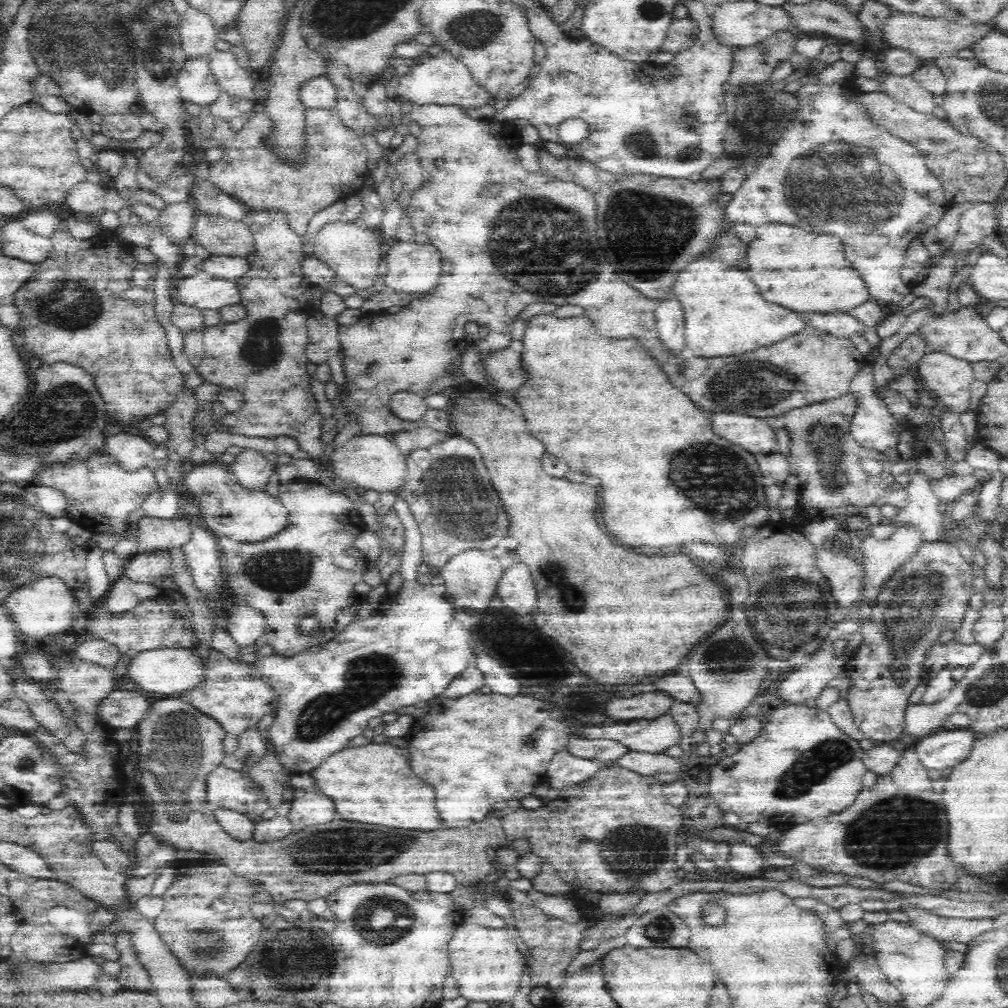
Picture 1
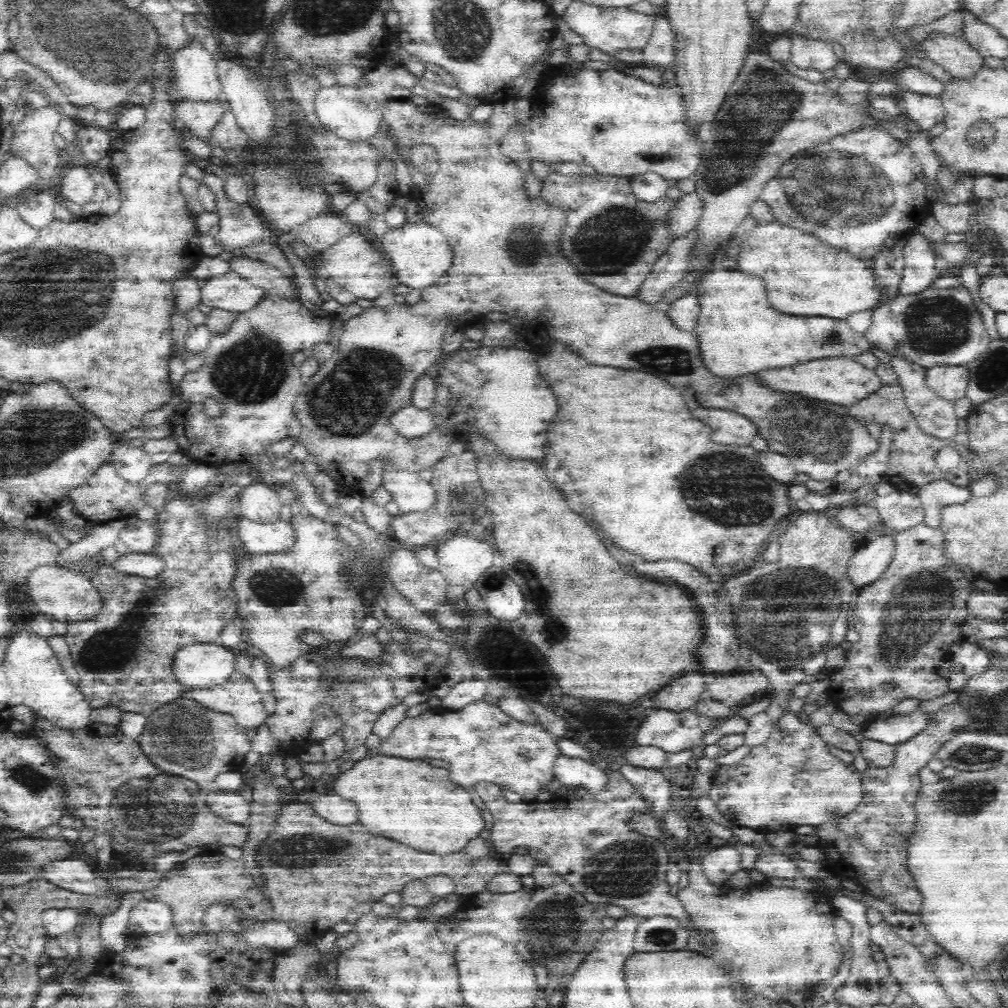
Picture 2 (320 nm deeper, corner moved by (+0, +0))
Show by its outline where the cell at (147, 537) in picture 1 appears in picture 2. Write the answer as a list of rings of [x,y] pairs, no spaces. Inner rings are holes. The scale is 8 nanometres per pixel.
[[[131,519],[120,531],[119,547],[127,553],[153,554],[158,546],[158,525],[156,520]]]

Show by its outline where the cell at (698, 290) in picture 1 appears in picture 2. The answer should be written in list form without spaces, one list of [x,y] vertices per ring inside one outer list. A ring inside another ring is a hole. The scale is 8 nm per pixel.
[[[712,269],[693,286],[700,316],[696,324],[699,357],[706,369],[722,379],[755,375],[768,368],[782,368],[810,359],[856,356],[873,347],[866,338],[850,329],[846,320],[794,318],[770,308],[762,278],[735,270]]]

